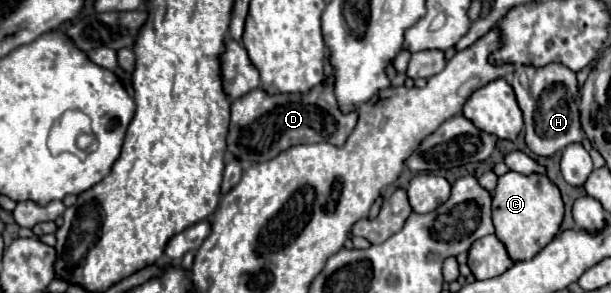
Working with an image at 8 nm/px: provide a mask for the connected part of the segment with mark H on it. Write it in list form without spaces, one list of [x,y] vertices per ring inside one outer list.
[[[558,63],[540,69],[516,67],[512,87],[524,115],[526,145],[532,153],[538,157],[552,157],[566,145],[582,141],[584,133],[580,125],[580,89],[576,73]]]

